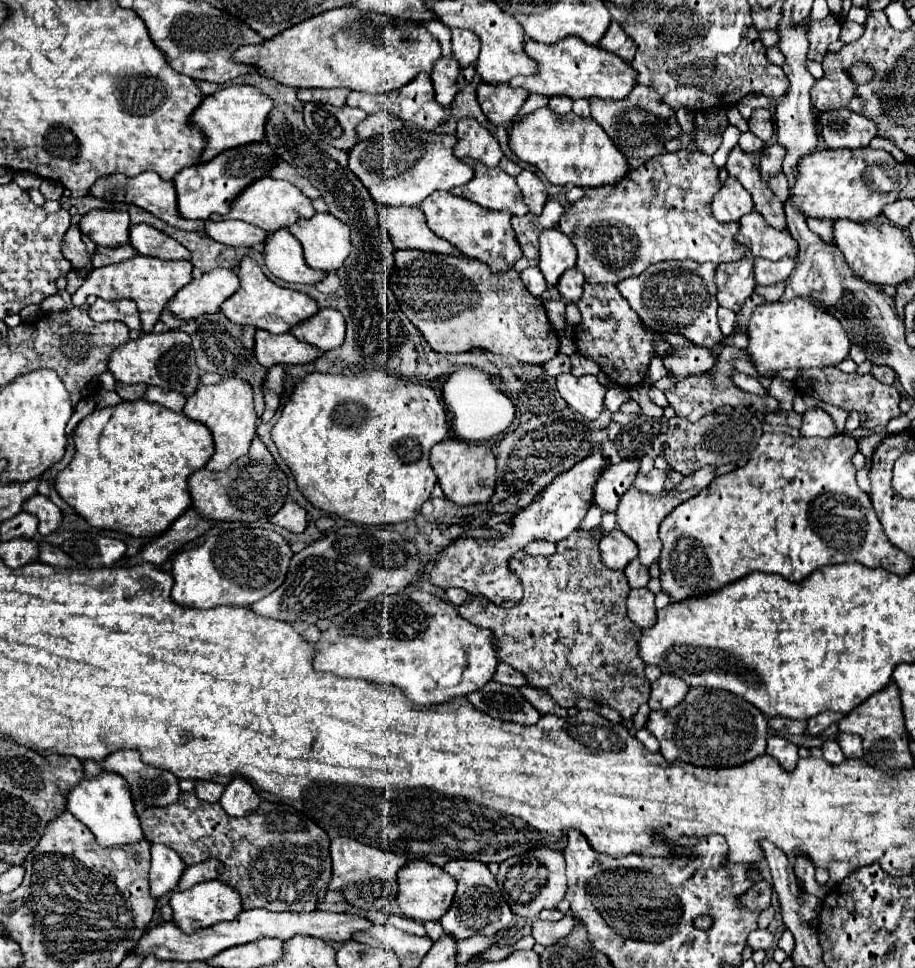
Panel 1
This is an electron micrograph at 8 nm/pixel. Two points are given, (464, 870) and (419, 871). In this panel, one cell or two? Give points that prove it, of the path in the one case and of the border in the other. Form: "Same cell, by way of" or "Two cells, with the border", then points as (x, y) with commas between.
Two cells, with the border (439, 922), (441, 917), (450, 909), (457, 890), (457, 880), (451, 877), (444, 867)

